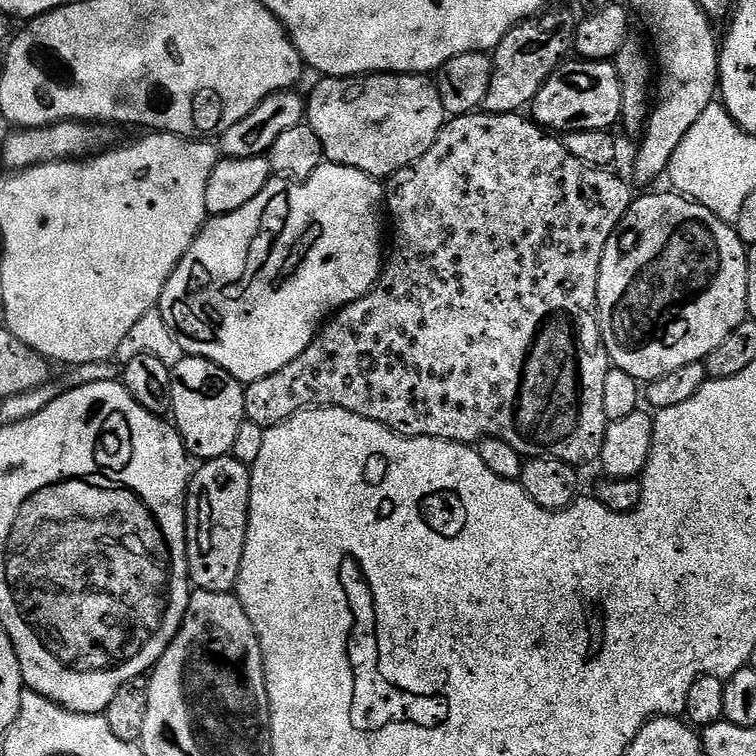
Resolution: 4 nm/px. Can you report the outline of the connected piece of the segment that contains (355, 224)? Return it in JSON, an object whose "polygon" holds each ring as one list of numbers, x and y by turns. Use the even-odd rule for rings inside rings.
{"polygon":[[323,163,318,166,318,170,314,170,314,174,310,174,310,178,293,182,283,178,273,178,269,180,268,185,258,194,258,198,250,198,250,202,246,202,246,206,242,206,242,210,234,210,234,214,226,214,225,216,213,216,201,228,200,233,194,238,194,242,190,246,190,250,186,250,186,254,182,258,182,262,178,262,178,266,174,270,174,274,166,282,166,286,160,295,160,302,158,310,162,314,162,318,166,318,166,326,170,326,170,330,174,334,174,338,178,338,178,346,182,346,182,350,190,356,197,356,198,358,206,358,210,362,214,362,218,366,222,366,222,370,230,373,235,380,240,381,241,384,247,386,258,382,262,378,266,378,270,374,274,374,278,370,282,370,282,366,290,366,290,362,294,362,294,358,298,358,298,354,302,354,312,344,312,339,316,333,320,331,322,325,333,314,345,308,347,304,358,302,358,298,362,298,366,293,376,285,380,277,380,270,382,267,382,252,380,256,380,212,382,216,382,209,386,204,386,188,377,177,368,176,362,170,354,170,350,166,342,166,341,164]]}

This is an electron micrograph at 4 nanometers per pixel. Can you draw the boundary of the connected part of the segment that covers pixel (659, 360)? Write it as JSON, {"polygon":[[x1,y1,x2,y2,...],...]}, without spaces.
{"polygon":[[675,190,668,192,652,192,649,196,637,195,627,214,614,230,610,242,606,242,606,250,602,254,602,266,598,274,598,294,596,295,596,314,600,322,600,337,604,340,604,348,608,352,609,361,615,367,626,370,635,380,647,382,657,380,682,366,690,366,690,362,703,362,725,338,730,335,742,321,749,319,748,314,748,248,741,242,735,227,719,220,706,206]]}

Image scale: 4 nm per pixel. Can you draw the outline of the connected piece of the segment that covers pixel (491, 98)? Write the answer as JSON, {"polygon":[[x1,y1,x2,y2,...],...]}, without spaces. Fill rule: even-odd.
{"polygon":[[554,8,541,11,521,24,514,25,491,53,492,81,482,105,483,111,490,114,510,114,527,109,538,90,542,90,542,86,550,78,550,74,565,63,569,55,567,52,571,53,574,48,578,20,566,9]]}

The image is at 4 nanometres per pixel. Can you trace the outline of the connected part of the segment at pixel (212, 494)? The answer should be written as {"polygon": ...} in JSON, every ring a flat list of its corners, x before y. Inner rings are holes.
{"polygon":[[233,456,203,461,191,473,186,503,186,575,193,589,202,592,232,592,242,570,242,554,248,533,248,511,252,474,249,465,238,462]]}

